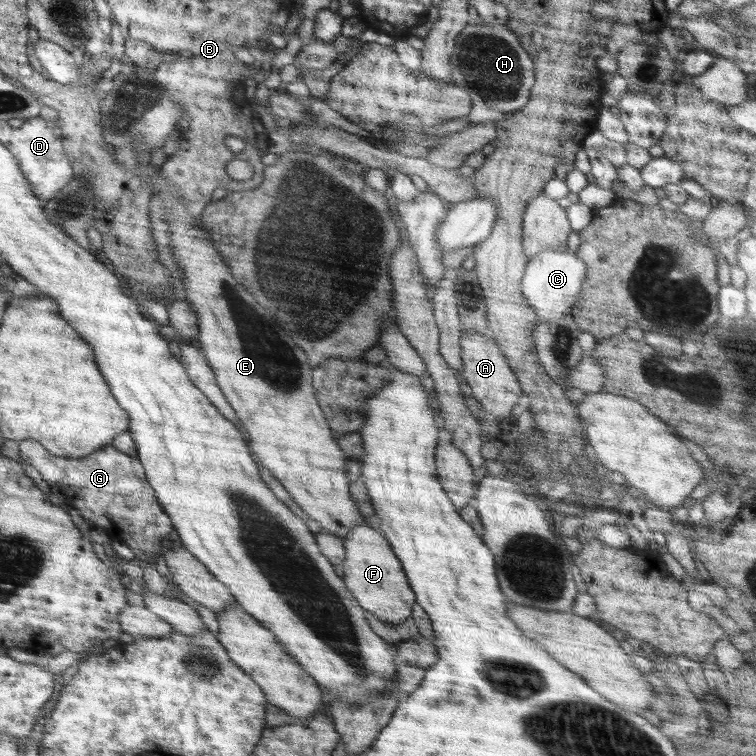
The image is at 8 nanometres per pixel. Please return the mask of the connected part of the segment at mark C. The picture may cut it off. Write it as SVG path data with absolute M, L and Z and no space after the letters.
M547 248L538 251L525 266L521 293L543 321L560 322L570 315L586 277L586 263L577 254L567 250Z

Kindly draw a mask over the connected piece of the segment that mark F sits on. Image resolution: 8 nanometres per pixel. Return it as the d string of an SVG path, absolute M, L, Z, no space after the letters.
M359 524L350 529L350 534L343 542L346 550L342 563L343 581L357 600L357 604L385 623L396 624L410 617L416 604L414 591L411 589L400 559L394 554L380 530L370 525Z

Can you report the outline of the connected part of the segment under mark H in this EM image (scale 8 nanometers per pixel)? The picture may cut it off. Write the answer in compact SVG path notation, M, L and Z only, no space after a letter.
M471 22L456 38L450 63L452 63L453 82L464 87L470 95L471 109L467 114L467 119L471 122L471 126L487 120L494 123L497 120L504 120L513 112L522 109L529 101L532 84L535 83L533 61L529 52L518 41L516 34L512 33L505 25L480 26L480 24Z

